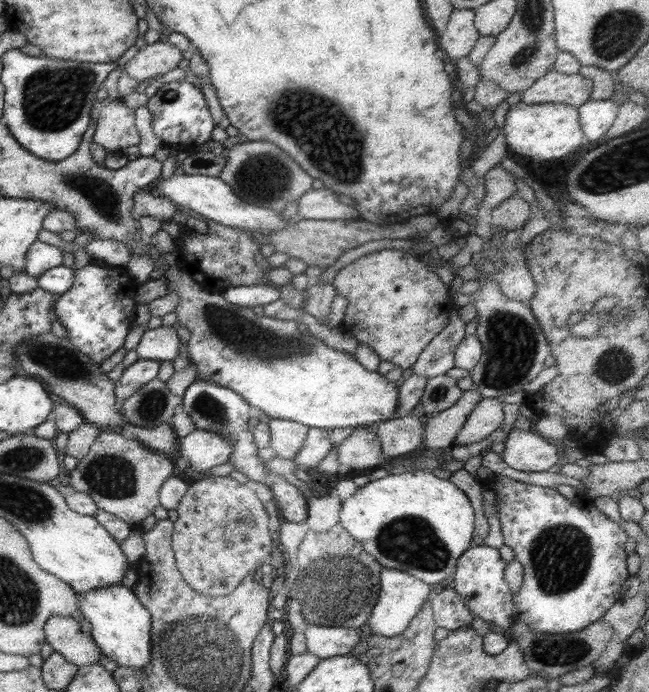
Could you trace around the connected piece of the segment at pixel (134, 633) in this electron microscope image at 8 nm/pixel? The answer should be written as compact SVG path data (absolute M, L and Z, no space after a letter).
M120 583L87 590L78 595L78 608L90 624L90 636L103 656L115 662L117 667L128 668L131 672L147 665L147 660L151 657L150 614L137 600L131 588L125 588Z

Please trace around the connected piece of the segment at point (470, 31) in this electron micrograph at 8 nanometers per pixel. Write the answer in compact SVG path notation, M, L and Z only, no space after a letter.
M472 10L451 11L446 28L437 38L437 44L444 54L452 59L467 56L473 44L480 38L473 24Z

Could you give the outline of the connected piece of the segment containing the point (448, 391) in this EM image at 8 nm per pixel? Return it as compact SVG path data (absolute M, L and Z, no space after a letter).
M447 374L428 378L424 392L420 397L423 414L428 417L453 406L462 396L457 382L458 380L450 378Z

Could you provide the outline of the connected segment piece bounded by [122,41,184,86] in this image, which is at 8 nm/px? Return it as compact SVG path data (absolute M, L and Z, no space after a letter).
M157 41L154 44L141 47L124 64L122 70L129 75L129 78L132 78L142 86L183 64L179 49L174 45Z

